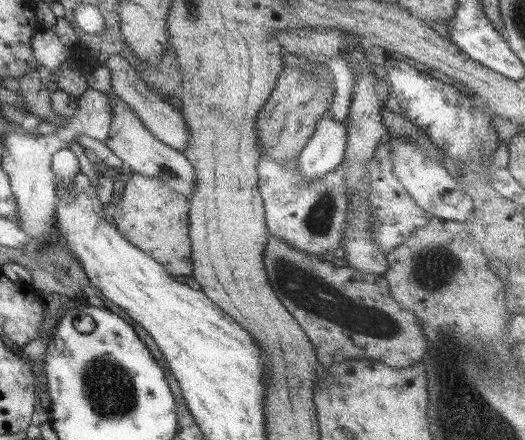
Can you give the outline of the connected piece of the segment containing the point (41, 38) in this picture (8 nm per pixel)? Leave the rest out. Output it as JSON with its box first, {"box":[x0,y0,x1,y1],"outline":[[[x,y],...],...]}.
{"box":[31,28,72,72],"outline":[[[52,28],[37,31],[32,36],[31,47],[37,66],[44,66],[51,72],[67,62],[72,55],[67,46],[59,41]]]}

